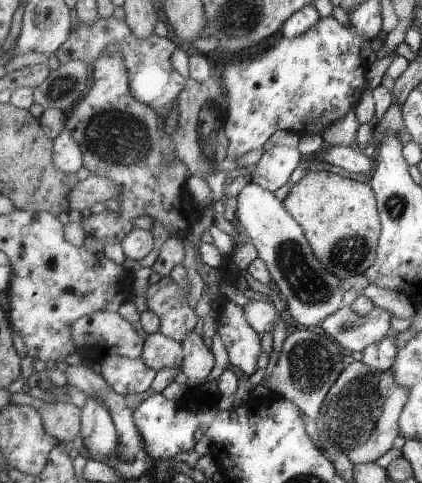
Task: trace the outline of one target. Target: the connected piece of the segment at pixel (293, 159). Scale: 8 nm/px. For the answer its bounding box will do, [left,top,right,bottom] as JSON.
[251,146,303,192]

